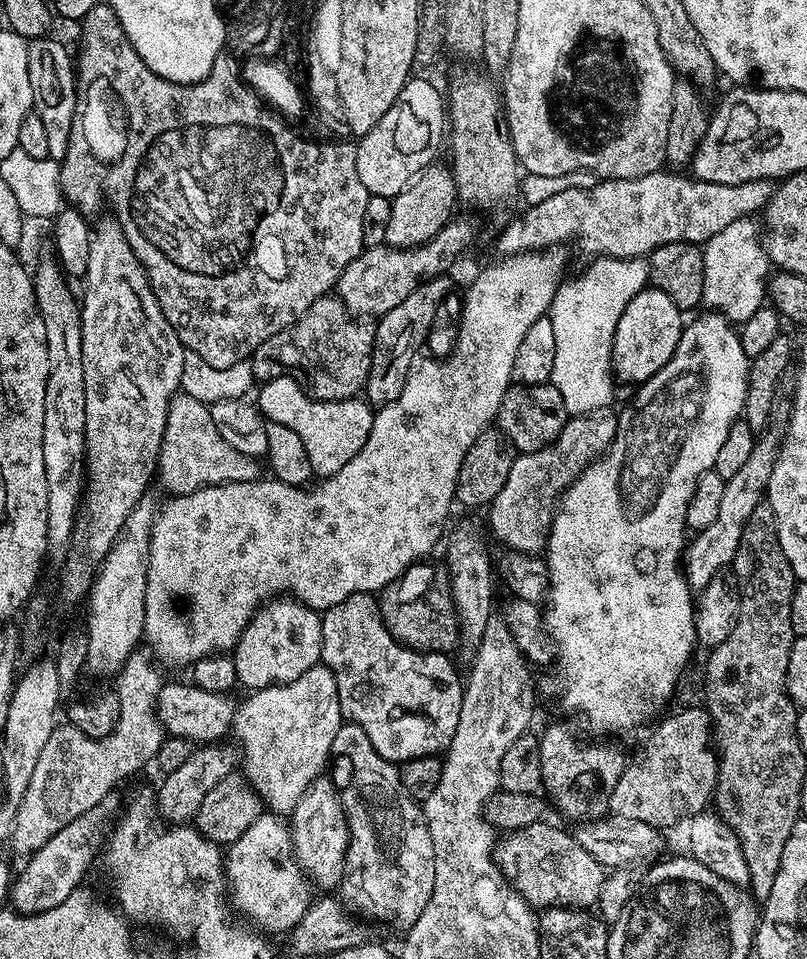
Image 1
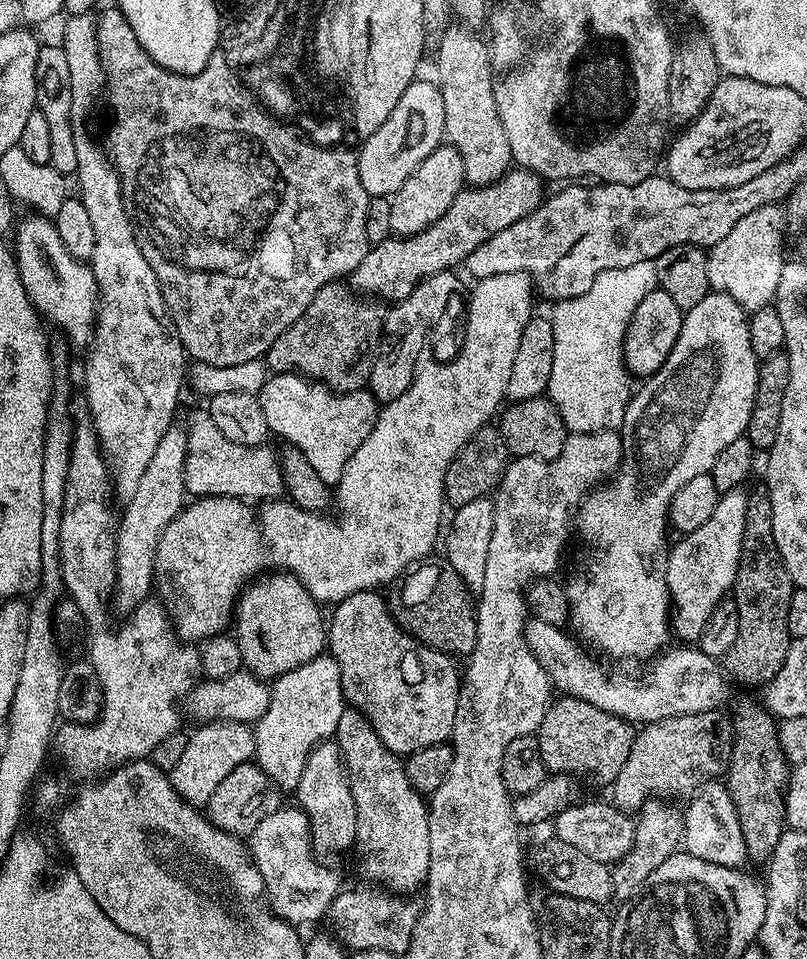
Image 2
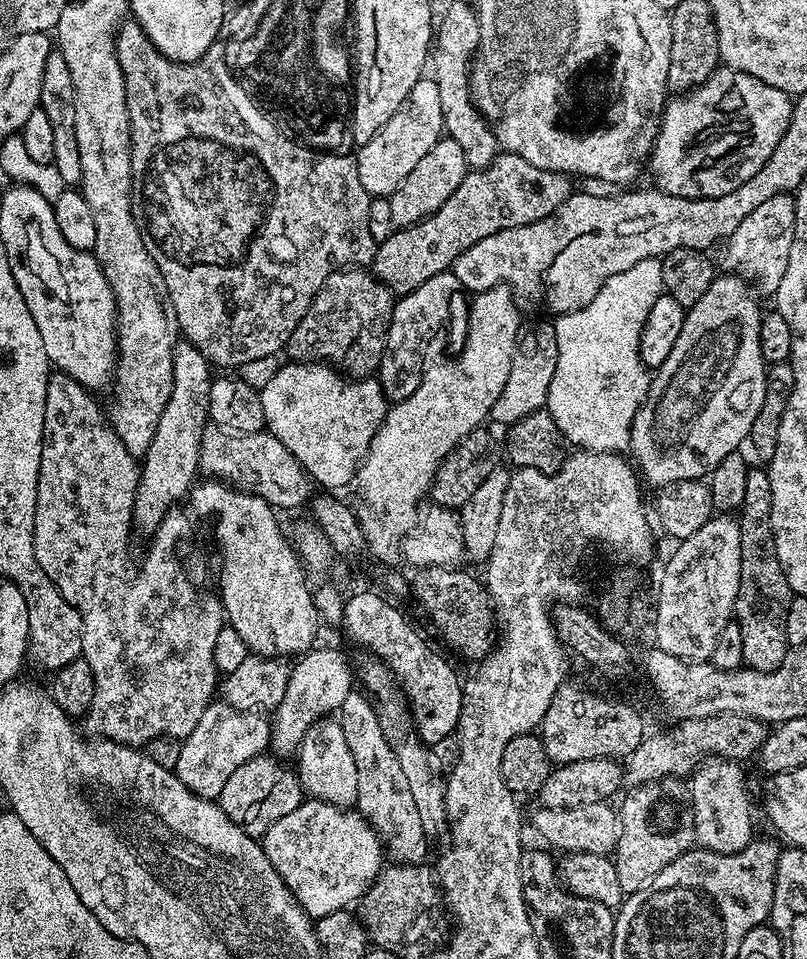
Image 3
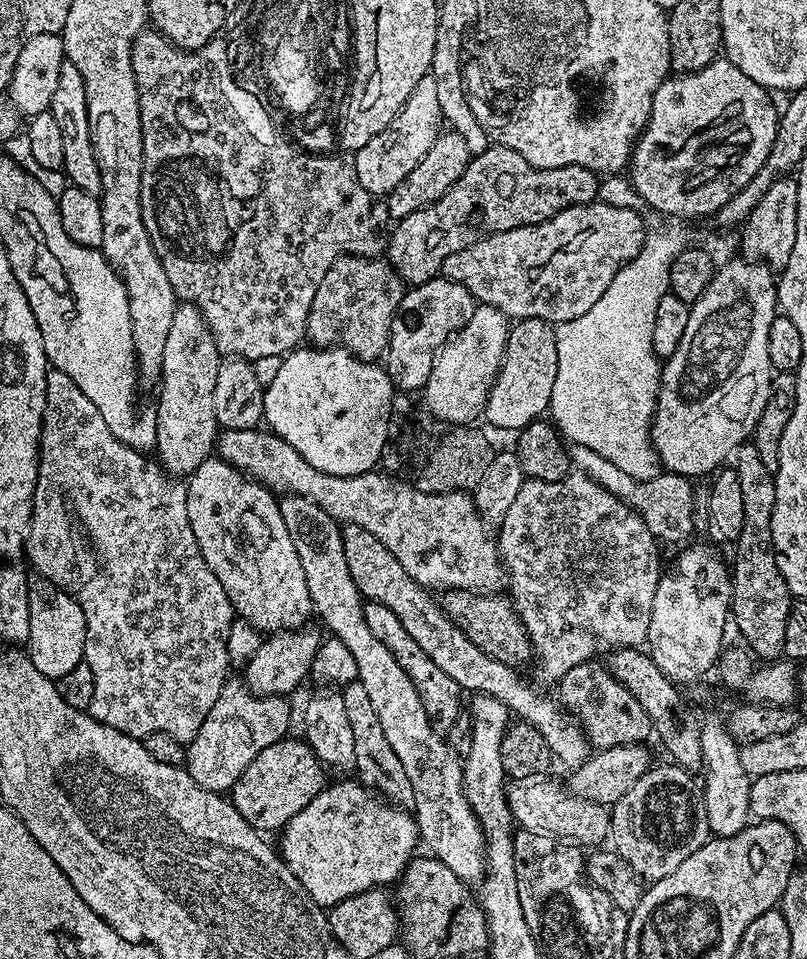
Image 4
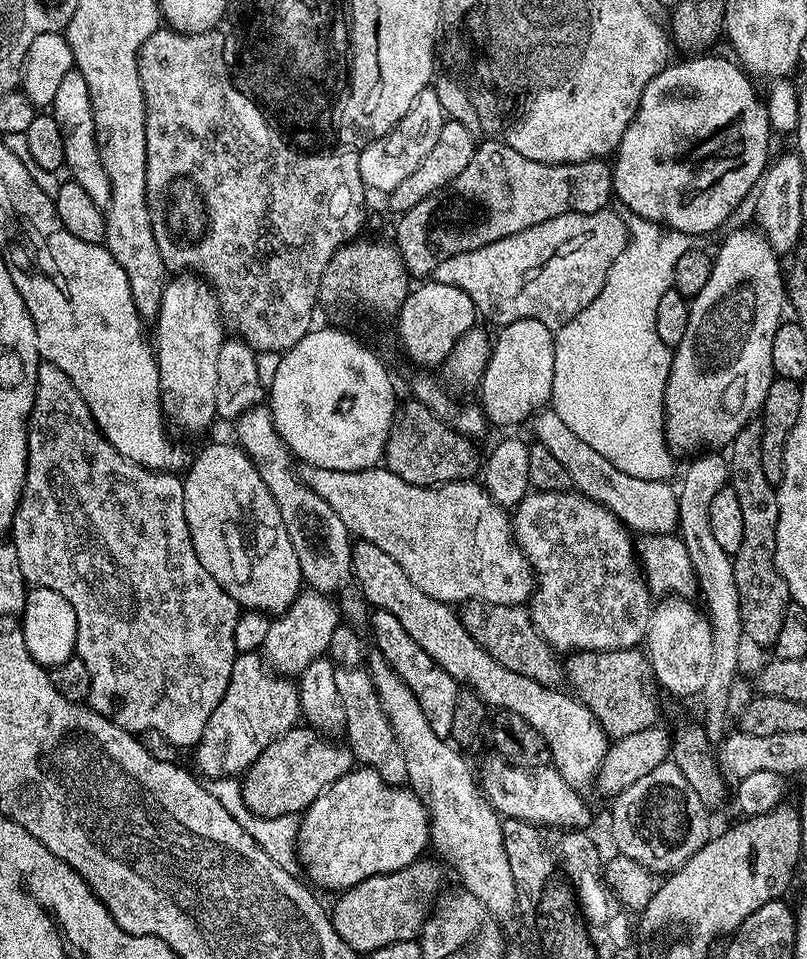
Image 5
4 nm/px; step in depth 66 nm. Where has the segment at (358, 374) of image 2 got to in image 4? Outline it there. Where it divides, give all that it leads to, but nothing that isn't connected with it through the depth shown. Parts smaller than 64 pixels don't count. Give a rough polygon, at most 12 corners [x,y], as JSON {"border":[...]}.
{"border":[[338,258],[307,339],[360,360],[387,353],[405,291],[387,259]]}

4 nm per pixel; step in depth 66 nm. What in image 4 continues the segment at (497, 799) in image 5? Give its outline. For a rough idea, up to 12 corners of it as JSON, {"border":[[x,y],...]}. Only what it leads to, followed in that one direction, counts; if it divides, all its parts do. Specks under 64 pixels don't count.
{"border":[[544,776],[507,785],[512,819],[581,846],[610,836],[610,812]]}

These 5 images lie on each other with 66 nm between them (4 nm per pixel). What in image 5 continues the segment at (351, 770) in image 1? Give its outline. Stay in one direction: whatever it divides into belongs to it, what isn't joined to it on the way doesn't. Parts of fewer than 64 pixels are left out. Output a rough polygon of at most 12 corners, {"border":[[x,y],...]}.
{"border":[[336,668],[355,763],[407,785],[406,758],[372,675]]}

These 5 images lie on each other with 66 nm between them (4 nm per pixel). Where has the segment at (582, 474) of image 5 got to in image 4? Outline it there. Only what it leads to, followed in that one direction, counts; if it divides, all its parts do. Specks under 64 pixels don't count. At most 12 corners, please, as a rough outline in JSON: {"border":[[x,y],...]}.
{"border":[[590,446],[567,454],[577,473],[635,510],[657,541],[695,530],[689,477],[635,480]]}

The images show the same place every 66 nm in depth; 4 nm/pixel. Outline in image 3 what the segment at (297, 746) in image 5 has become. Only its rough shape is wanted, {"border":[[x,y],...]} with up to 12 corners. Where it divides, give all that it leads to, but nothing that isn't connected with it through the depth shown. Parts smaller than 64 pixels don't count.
{"border":[[261,754],[230,774],[218,803],[263,837],[306,793],[283,759]]}

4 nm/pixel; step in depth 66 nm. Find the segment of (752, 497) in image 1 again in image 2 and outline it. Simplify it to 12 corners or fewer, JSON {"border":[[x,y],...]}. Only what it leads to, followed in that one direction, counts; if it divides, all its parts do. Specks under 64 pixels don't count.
{"border":[[749,493],[668,554],[670,628],[699,641],[733,591]]}

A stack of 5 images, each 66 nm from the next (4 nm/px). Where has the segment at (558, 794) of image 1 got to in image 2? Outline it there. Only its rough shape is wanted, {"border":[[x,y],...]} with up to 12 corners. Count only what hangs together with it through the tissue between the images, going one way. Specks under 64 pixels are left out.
{"border":[[561,695],[534,735],[549,773],[608,786],[629,721]]}

